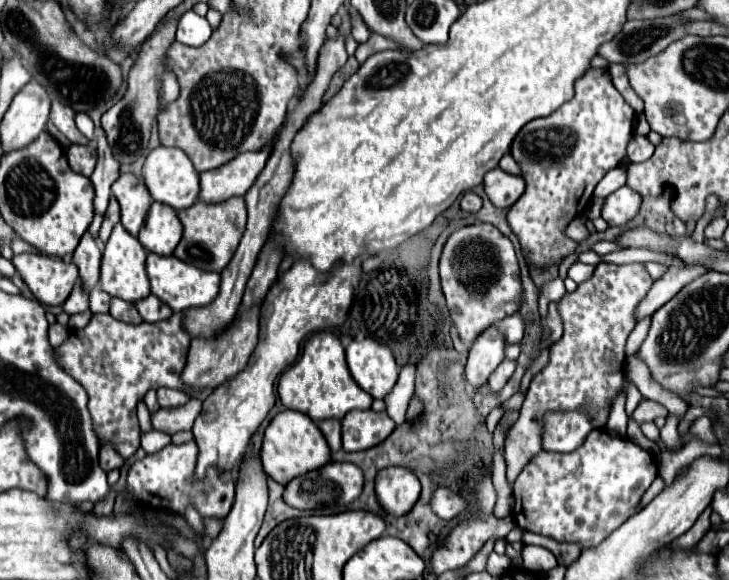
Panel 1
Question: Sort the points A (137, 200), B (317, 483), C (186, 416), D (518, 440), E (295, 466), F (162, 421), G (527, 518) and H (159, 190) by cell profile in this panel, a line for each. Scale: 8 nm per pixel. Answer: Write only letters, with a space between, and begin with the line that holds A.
A
B
C F
D
E
G
H

